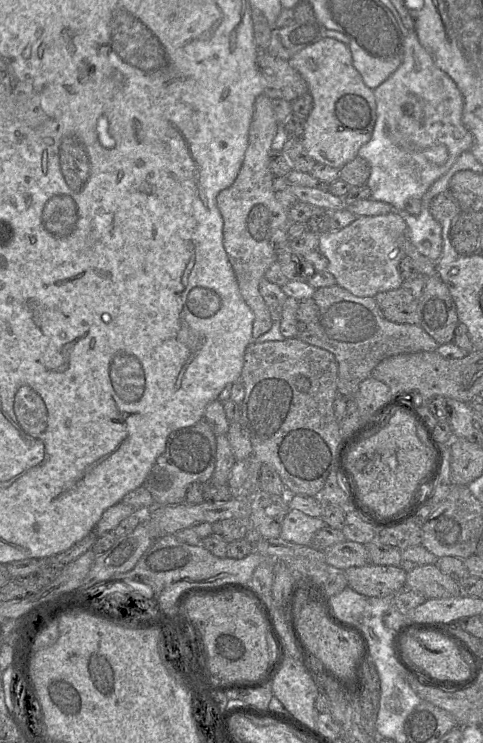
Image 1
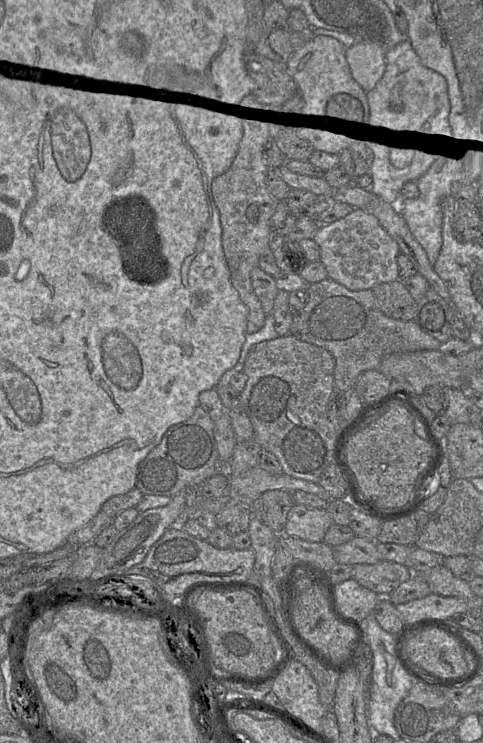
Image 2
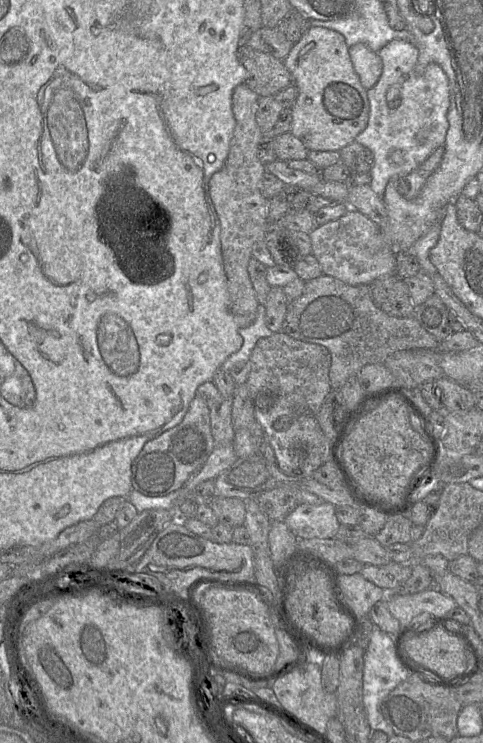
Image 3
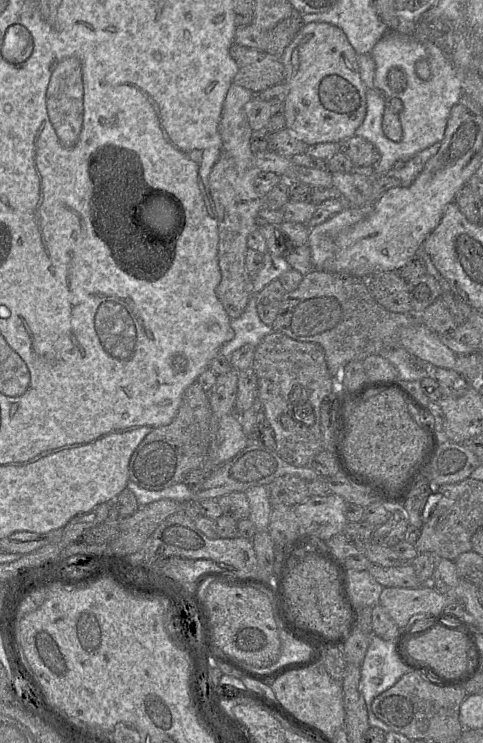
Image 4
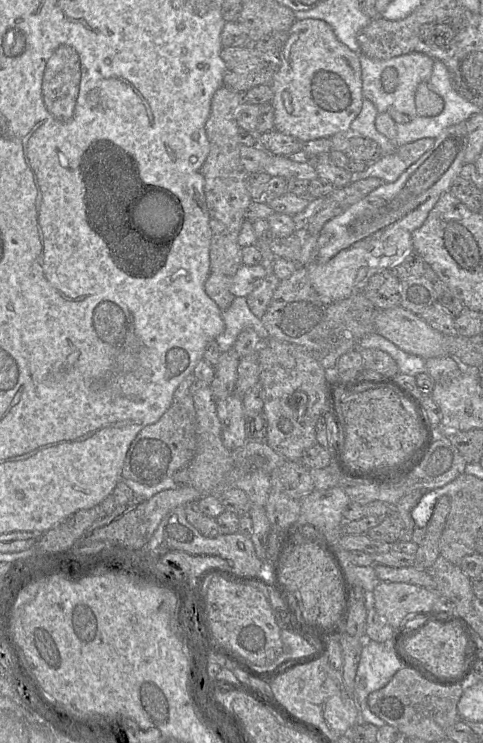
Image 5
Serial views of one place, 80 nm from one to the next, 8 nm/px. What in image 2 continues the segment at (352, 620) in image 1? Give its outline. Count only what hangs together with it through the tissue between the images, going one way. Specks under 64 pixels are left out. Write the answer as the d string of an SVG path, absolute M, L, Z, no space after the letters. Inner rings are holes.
M351 578L335 585L332 598L337 612L350 620L363 621L383 596L361 586Z

